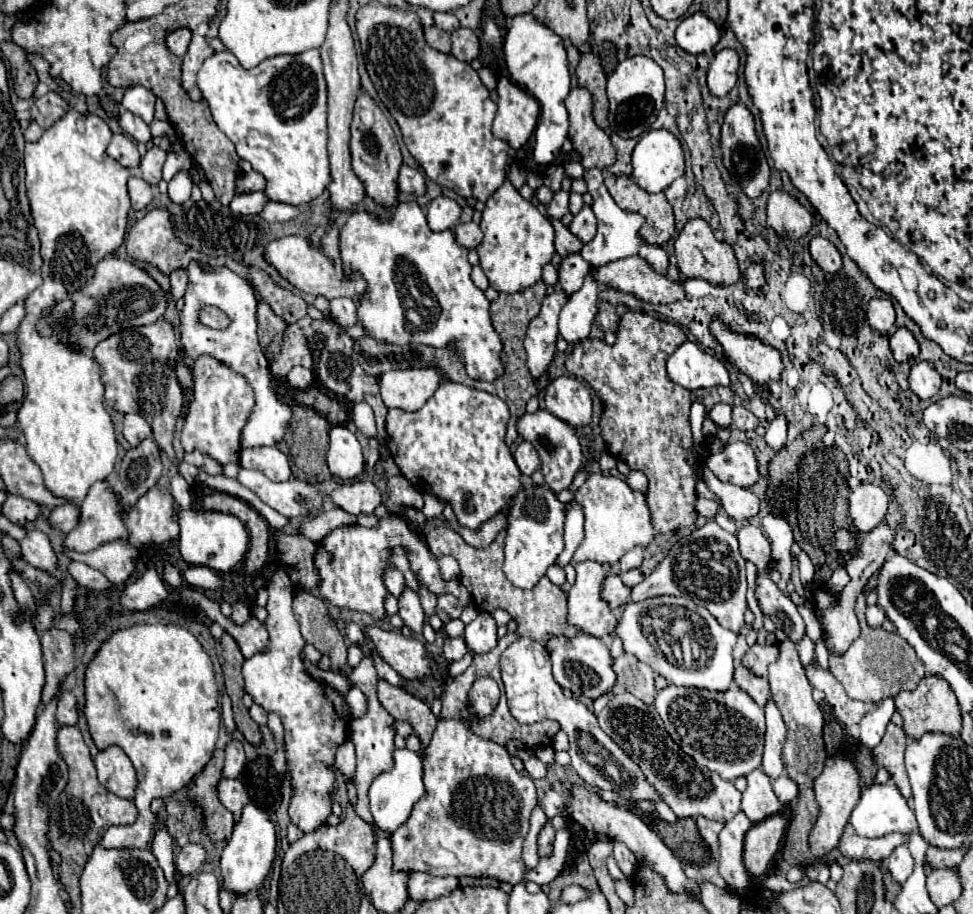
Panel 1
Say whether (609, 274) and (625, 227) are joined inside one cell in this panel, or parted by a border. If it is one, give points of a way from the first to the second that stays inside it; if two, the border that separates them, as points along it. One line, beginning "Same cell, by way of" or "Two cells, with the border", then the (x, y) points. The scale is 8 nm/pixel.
Two cells, with the border (593, 268), (604, 266), (609, 264), (609, 262), (616, 262), (623, 258), (641, 256), (657, 272), (661, 272), (661, 274), (667, 273)

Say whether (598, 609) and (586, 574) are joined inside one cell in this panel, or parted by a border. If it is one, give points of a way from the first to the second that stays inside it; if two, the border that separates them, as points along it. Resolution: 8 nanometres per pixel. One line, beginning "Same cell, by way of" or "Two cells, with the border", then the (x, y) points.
Same cell, by way of (588, 592)

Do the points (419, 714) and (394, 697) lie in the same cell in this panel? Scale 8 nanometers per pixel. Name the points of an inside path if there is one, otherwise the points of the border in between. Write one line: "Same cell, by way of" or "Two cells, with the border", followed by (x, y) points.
Same cell, by way of (409, 703)

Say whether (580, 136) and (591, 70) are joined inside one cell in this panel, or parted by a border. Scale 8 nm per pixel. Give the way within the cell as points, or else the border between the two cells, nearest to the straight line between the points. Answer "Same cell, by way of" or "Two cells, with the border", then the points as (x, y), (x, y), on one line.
Two cells, with the border (579, 86), (584, 86), (591, 92), (595, 122), (607, 131)

